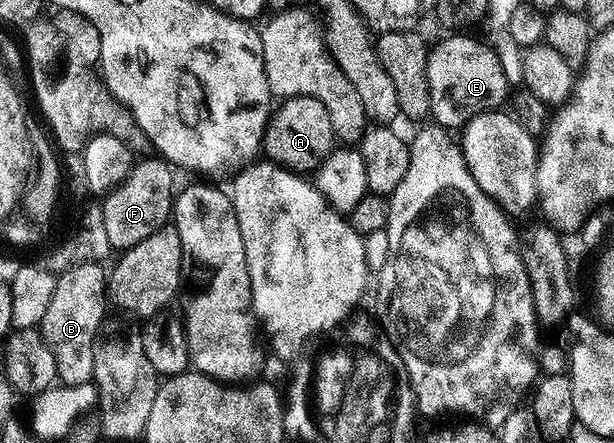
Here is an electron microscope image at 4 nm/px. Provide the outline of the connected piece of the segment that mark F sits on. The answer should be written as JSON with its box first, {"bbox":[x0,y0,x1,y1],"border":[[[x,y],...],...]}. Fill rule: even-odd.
{"bbox":[103,158,174,250],"border":[[[163,158],[155,159],[137,159],[128,171],[126,179],[103,197],[106,236],[113,249],[123,250],[138,246],[142,238],[150,238],[150,234],[154,234],[169,223],[174,203],[174,168]]]}

